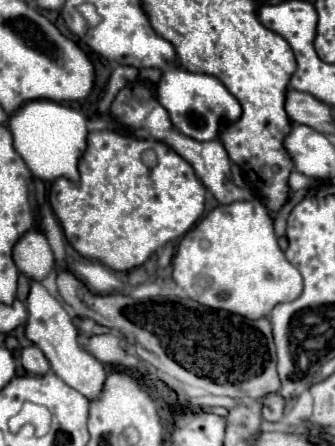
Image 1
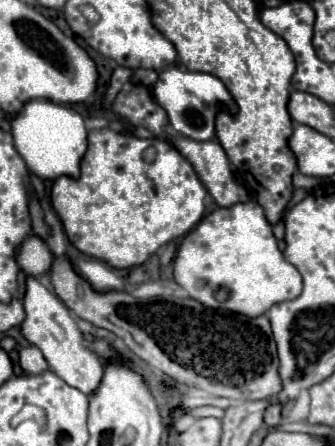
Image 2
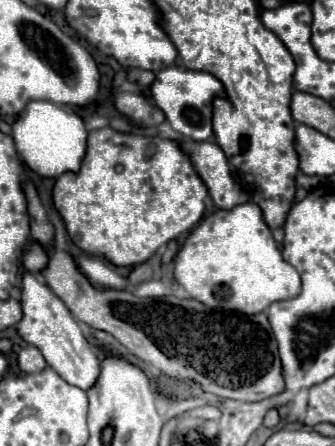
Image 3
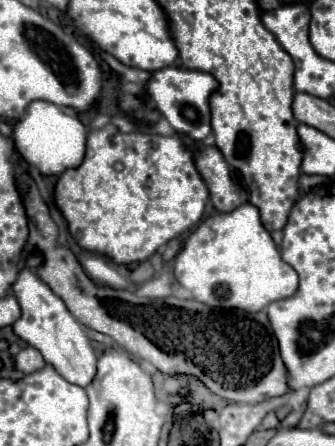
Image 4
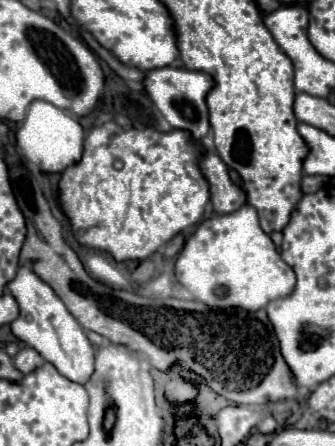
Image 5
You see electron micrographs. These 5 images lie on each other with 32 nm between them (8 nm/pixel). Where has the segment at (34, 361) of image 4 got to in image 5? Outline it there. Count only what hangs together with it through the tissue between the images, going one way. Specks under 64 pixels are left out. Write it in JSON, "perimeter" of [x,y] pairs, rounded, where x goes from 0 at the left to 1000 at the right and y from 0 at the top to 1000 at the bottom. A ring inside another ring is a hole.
{"perimeter":[[[66,780],[66,785],[42,798],[42,821],[48,821],[66,839],[84,839],[84,834],[107,830],[125,812],[131,812],[131,803],[125,803],[101,780]]]}

